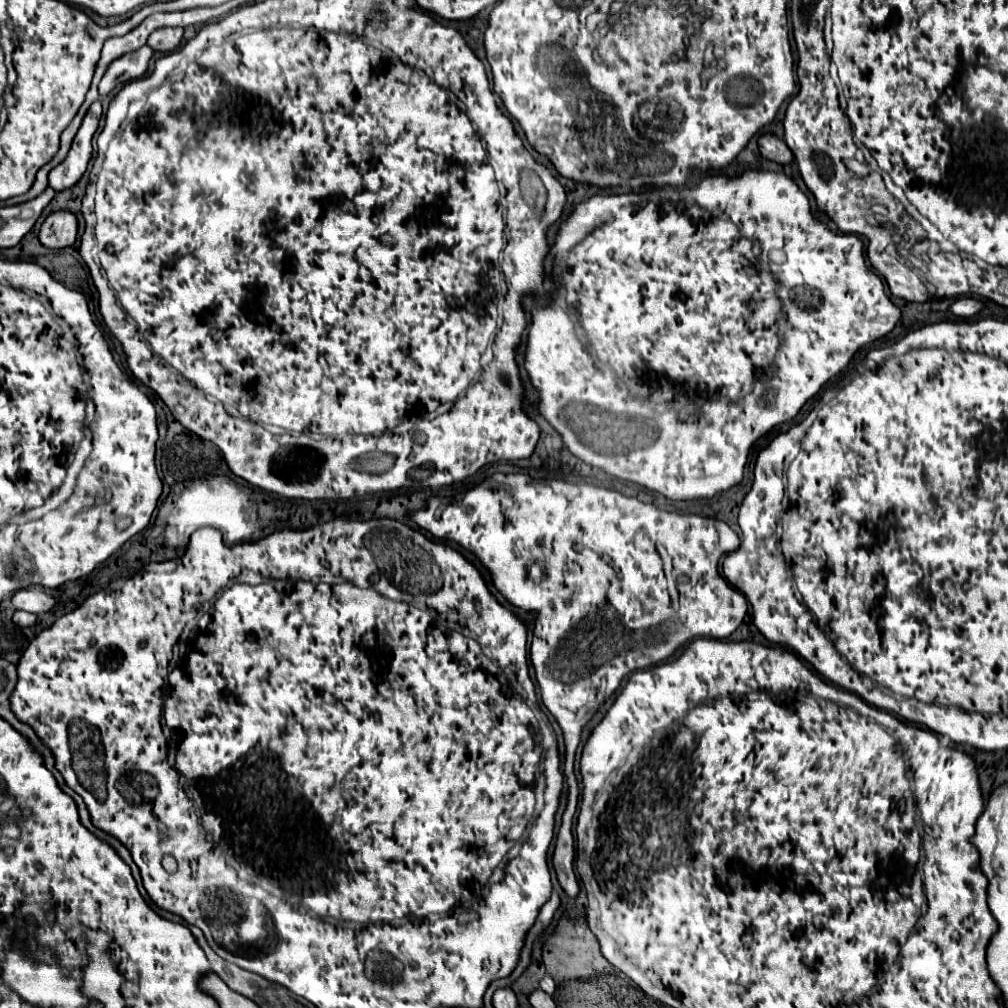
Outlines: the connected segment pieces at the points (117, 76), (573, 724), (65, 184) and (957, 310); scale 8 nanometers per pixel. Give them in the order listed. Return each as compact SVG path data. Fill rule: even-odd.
M144 45L138 51L122 55L120 59L116 59L106 69L106 73L104 73L102 81L100 81L100 87L98 87L100 97L106 97L110 91L116 89L116 85L122 85L122 83L128 83L132 79L142 77L148 71L148 63L150 63L152 55L154 55L154 49Z
M496 473L492 477L488 477L486 481L482 481L480 485L472 487L462 503L454 505L450 503L450 499L440 499L440 497L430 497L428 499L428 507L424 511L412 513L412 521L416 521L422 529L430 531L434 537L438 539L448 539L454 541L462 547L466 547L468 551L472 551L492 573L494 585L496 589L516 607L522 607L526 611L532 613L534 617L534 637L532 637L532 665L536 669L536 679L540 683L542 689L542 701L548 707L548 711L556 717L556 721L560 723L562 731L564 731L564 739L566 739L566 759L564 759L564 775L568 781L568 807L562 815L562 825L558 831L558 841L556 841L556 851L554 851L554 869L558 873L558 881L562 885L562 889L576 899L580 895L580 881L578 875L574 871L574 859L576 859L575 837L573 834L573 819L578 809L580 787L574 775L574 755L576 749L580 745L580 733L582 727L592 719L592 715L600 709L600 705L610 699L616 689L620 687L620 683L624 681L624 677L628 677L634 671L664 663L666 659L670 659L680 647L684 647L684 643L696 639L696 637L710 637L710 639L726 639L728 635L732 635L744 615L746 615L746 599L744 595L734 589L726 579L720 577L718 573L718 561L722 555L726 555L728 551L732 551L734 547L740 545L738 535L724 523L718 519L710 519L710 517L700 517L700 515L680 515L680 513L668 513L668 511L660 511L650 503L642 503L636 497L624 497L618 491L610 491L604 487L594 487L588 483L578 483L566 481L564 479L530 479L528 475L502 475Z
M96 101L96 103L92 103L92 107L86 113L86 117L72 141L68 157L64 159L64 163L54 167L48 175L48 185L54 191L72 187L84 175L84 171L92 159L92 137L98 129L100 117L102 117L102 103Z
M962 297L962 299L958 299L958 301L950 307L950 311L952 311L954 315L958 315L958 317L972 317L972 315L980 313L984 307L986 307L986 305L984 305L982 301L978 301L978 299Z

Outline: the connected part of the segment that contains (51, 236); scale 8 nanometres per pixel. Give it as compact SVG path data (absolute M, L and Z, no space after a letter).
M56 209L52 211L46 221L40 227L40 243L50 249L62 249L70 247L76 241L78 233L78 219L68 209Z

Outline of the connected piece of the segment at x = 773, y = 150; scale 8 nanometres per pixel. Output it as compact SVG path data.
M762 135L758 139L758 147L760 147L760 155L764 159L770 159L770 161L776 161L780 165L788 165L794 161L794 155L792 151L786 147L786 143L774 135Z

